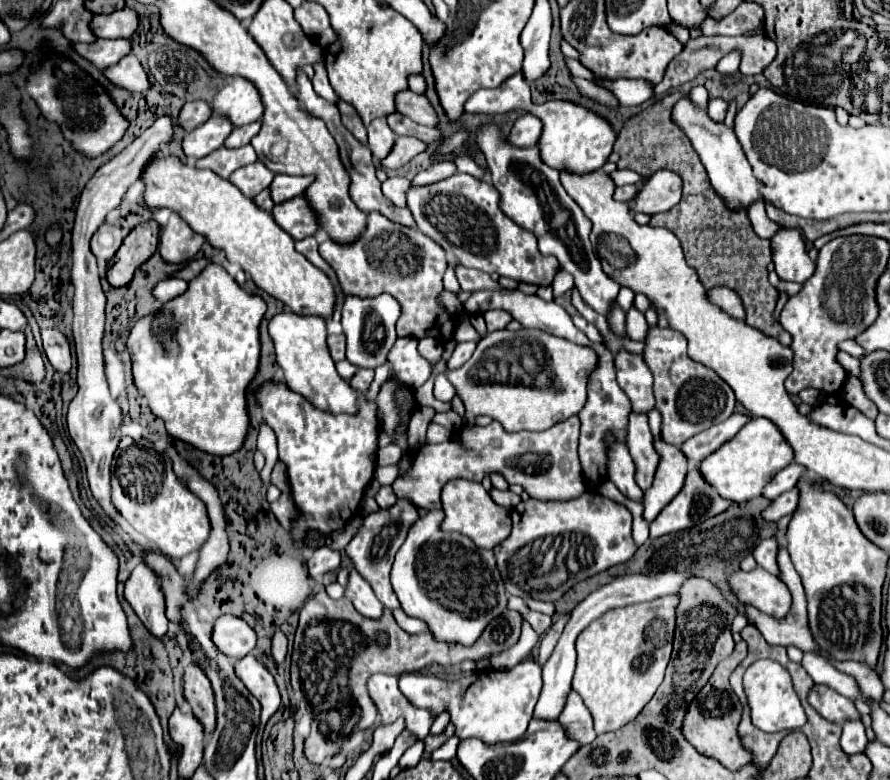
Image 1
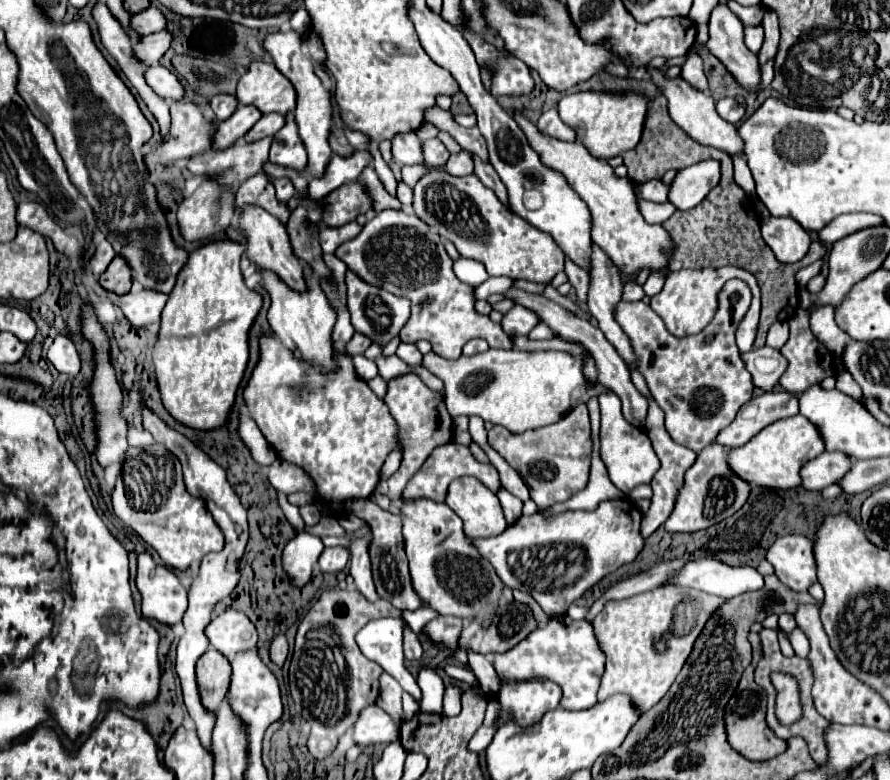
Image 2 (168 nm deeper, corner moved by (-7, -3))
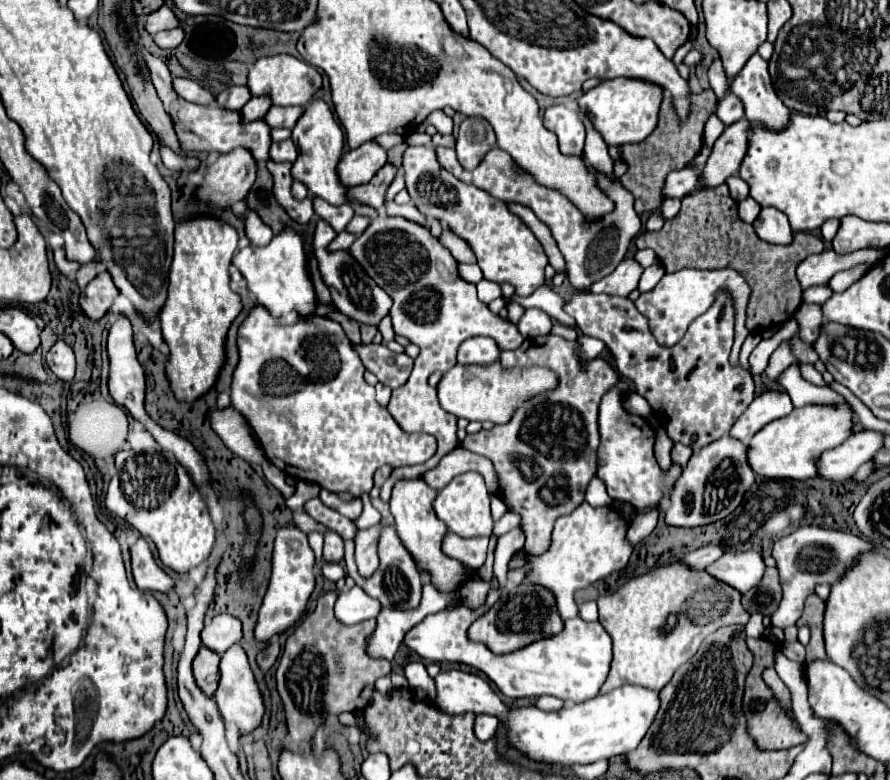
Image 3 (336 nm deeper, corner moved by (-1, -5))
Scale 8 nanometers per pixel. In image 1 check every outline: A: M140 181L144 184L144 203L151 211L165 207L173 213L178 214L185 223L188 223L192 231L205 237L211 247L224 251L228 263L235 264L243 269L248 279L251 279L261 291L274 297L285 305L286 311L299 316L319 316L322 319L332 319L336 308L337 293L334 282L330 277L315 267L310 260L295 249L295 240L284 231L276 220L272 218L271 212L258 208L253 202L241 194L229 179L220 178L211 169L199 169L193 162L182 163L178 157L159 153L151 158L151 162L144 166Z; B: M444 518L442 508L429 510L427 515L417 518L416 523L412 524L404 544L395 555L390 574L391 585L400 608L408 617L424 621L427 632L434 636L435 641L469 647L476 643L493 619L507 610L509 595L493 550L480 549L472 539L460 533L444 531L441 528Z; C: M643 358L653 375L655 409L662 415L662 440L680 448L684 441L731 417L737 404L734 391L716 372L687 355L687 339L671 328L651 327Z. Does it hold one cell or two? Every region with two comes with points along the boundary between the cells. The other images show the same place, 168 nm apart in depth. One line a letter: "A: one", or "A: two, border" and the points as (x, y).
A: one
B: one
C: one

